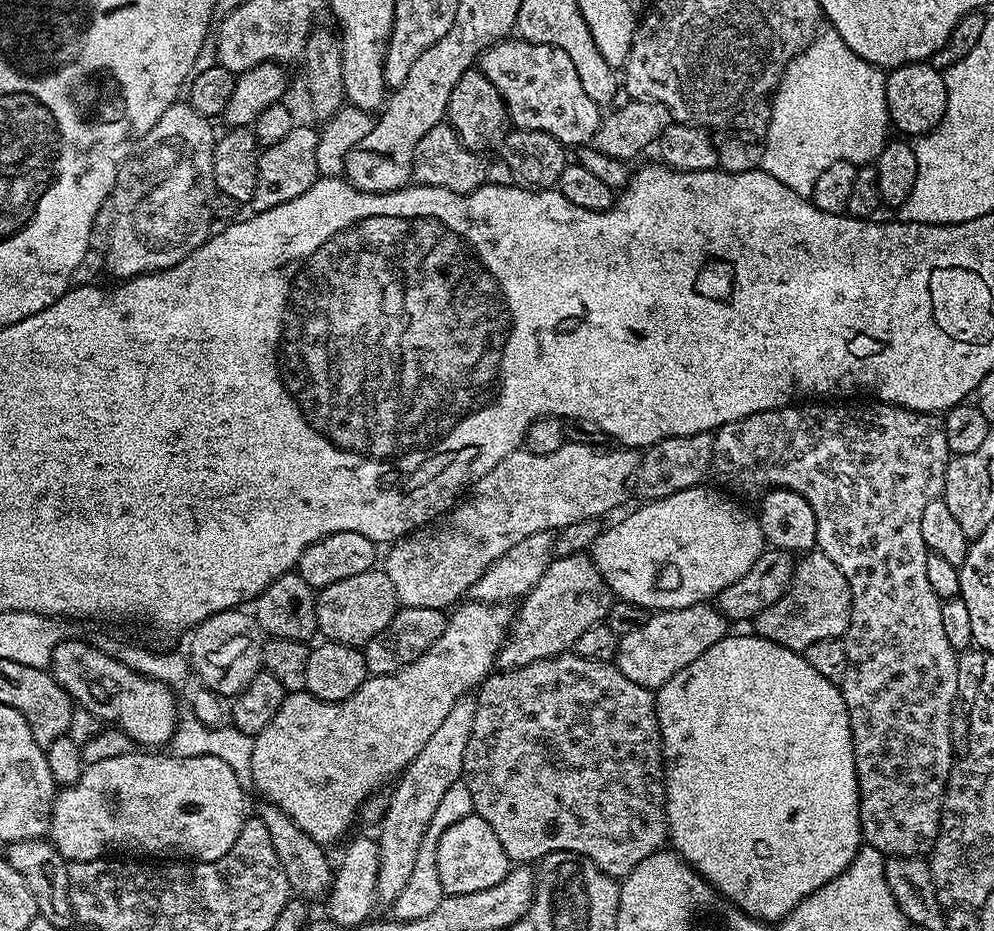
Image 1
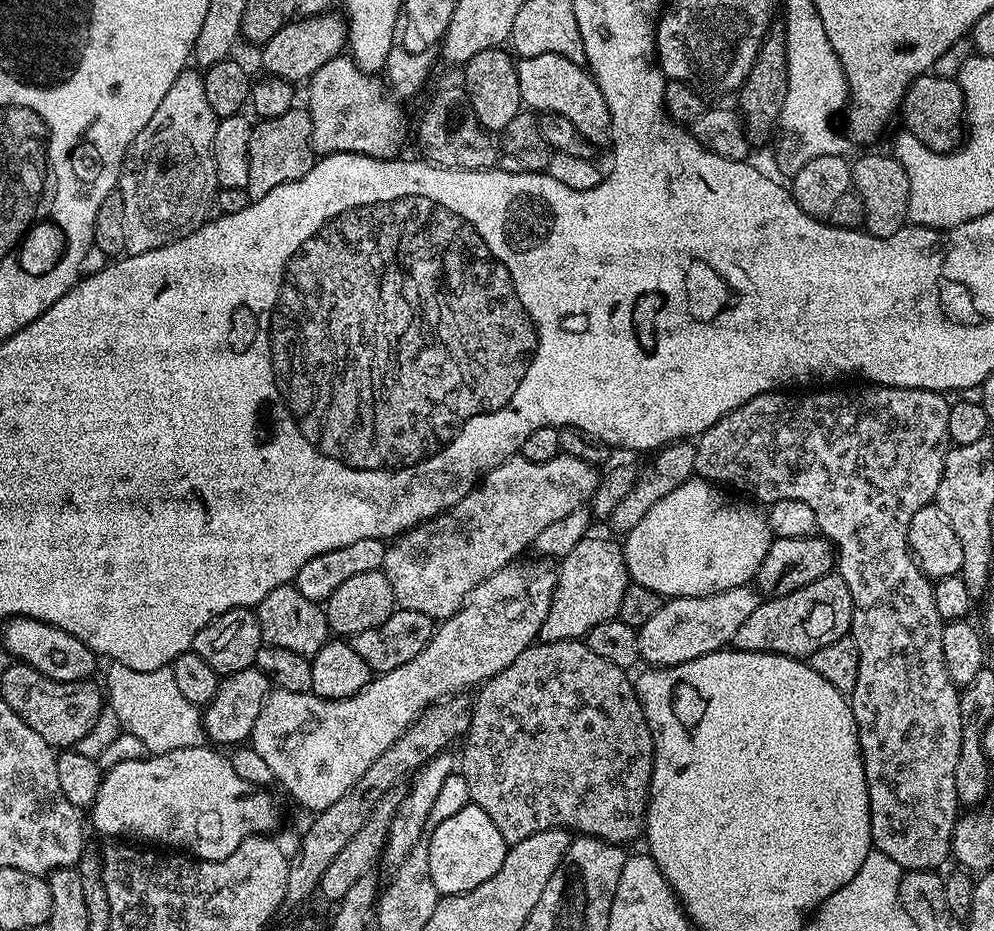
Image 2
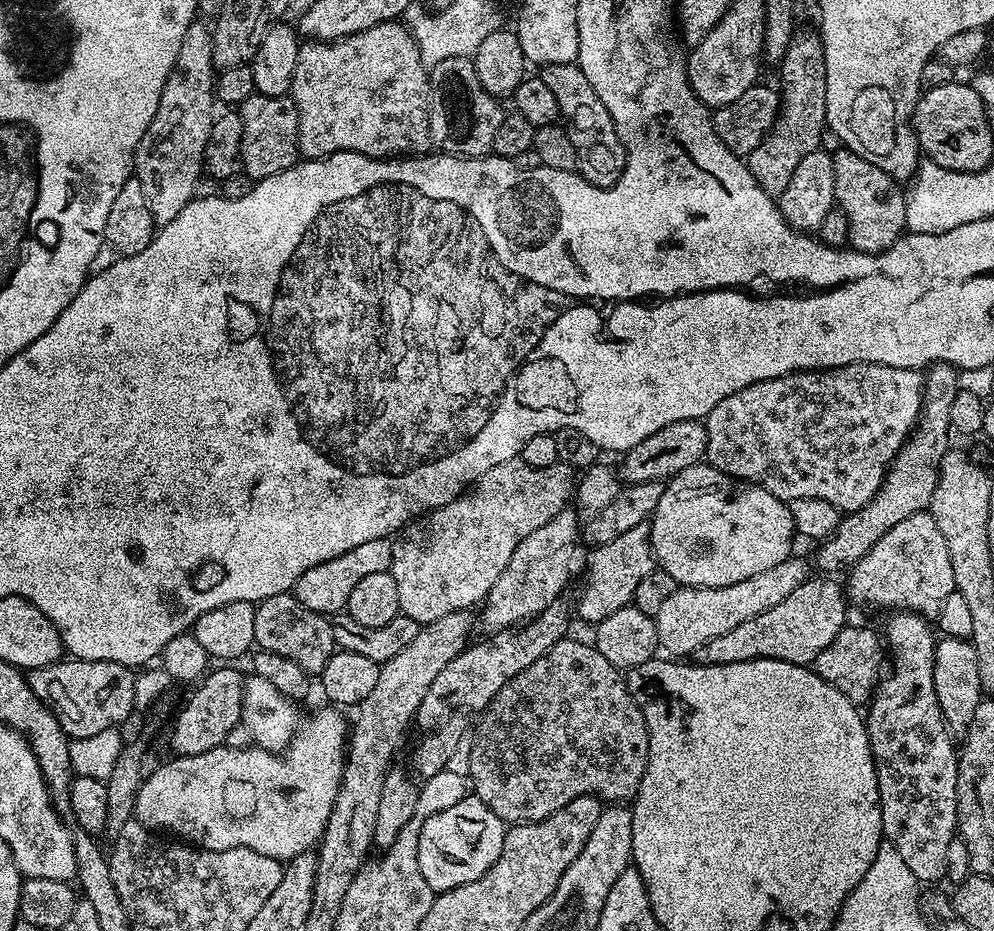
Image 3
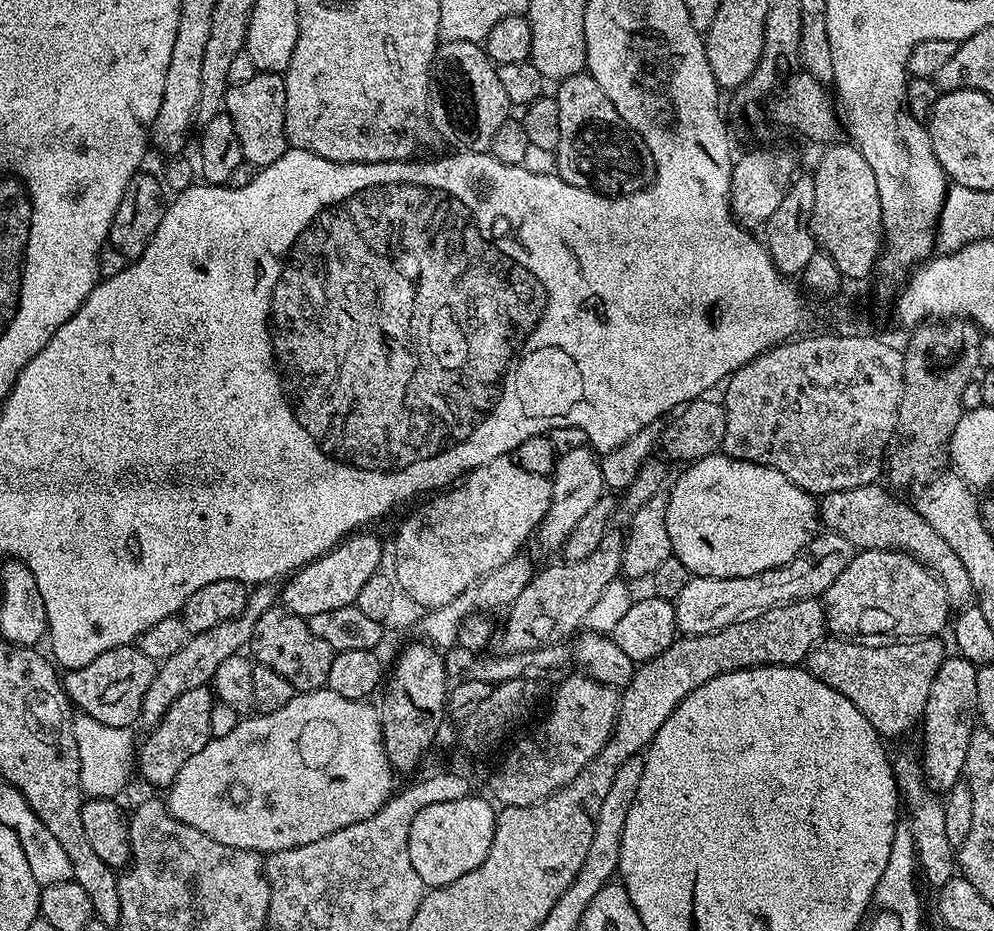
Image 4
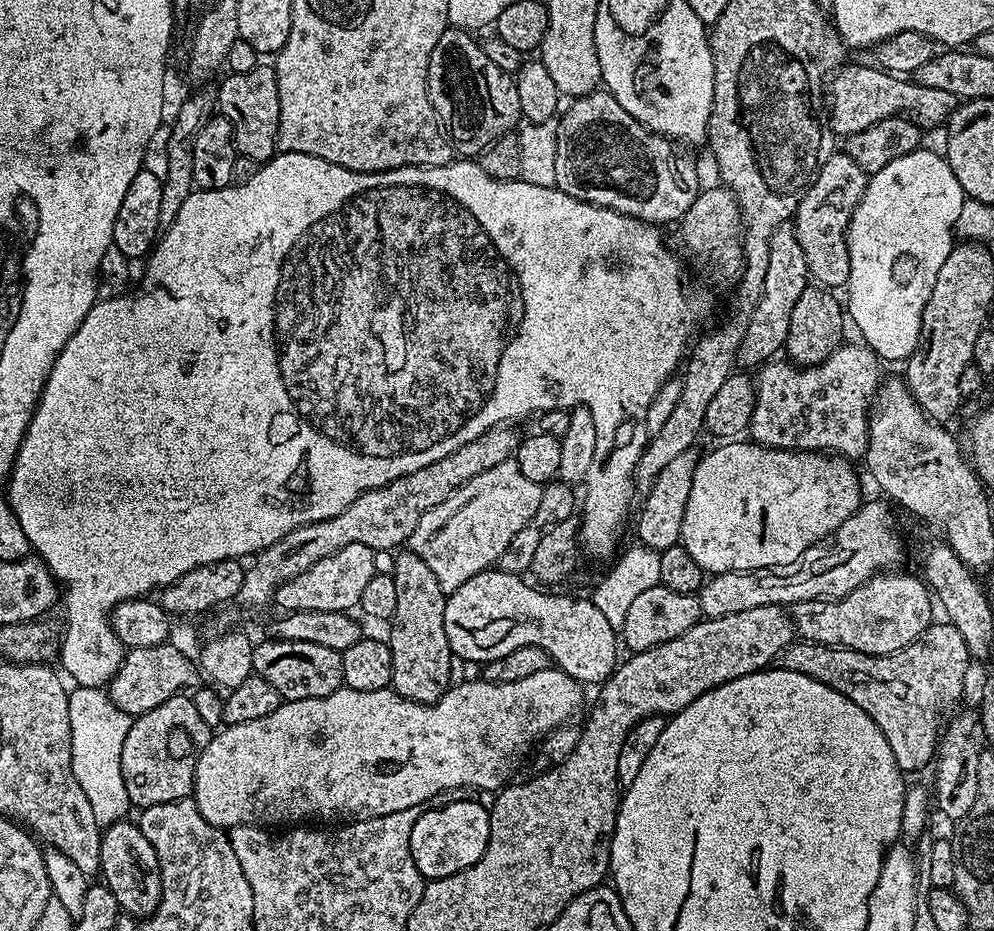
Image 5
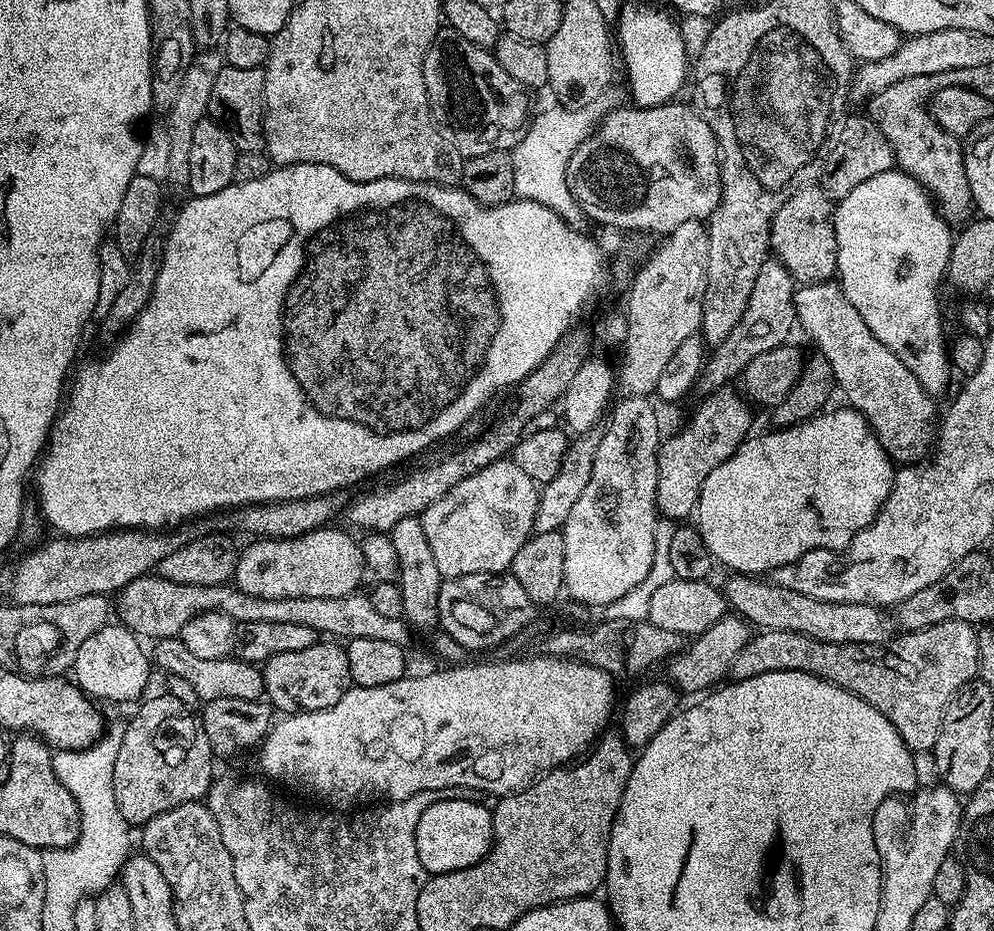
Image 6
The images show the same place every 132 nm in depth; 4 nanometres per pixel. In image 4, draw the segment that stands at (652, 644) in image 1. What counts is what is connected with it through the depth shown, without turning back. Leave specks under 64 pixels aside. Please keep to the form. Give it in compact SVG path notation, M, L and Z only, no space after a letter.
M824 530L813 535L808 547L804 549L801 555L777 568L762 570L762 574L750 574L738 578L692 576L686 582L682 594L678 594L674 601L676 605L677 633L686 636L714 634L726 626L734 626L738 622L758 618L762 614L766 614L766 610L776 608L779 604L787 604L789 600L811 600L823 597L825 590L834 582L834 578L838 578L838 574L842 574L842 570L846 570L846 566L852 561L853 555L854 549L849 540L842 539L836 532Z

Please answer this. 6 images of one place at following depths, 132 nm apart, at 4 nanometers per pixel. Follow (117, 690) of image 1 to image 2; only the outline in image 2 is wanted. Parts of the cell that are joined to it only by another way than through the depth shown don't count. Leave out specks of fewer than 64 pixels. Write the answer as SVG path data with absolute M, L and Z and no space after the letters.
M29 616L11 617L3 621L2 628L2 645L13 661L29 664L34 670L46 674L46 678L54 678L58 682L87 680L93 675L91 672L96 668L98 657L85 644L78 642L74 634Z

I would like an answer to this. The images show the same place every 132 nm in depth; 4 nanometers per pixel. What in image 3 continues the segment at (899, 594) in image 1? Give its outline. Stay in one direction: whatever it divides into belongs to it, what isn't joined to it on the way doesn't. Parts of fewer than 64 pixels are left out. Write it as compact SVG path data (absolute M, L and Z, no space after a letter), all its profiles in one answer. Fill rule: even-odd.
M847 364L841 368L821 368L810 372L791 372L780 378L759 380L718 402L714 410L703 421L706 426L706 450L704 451L707 463L713 468L735 476L737 480L751 482L768 488L770 494L781 498L795 498L809 496L822 498L822 502L830 502L841 513L847 514L865 508L878 494L884 476L888 473L888 466L898 454L898 450L908 441L912 430L920 418L920 408L924 405L924 377L925 373L919 368L903 368L902 366L882 366L881 364ZM893 611L882 628L882 640L890 653L892 673L885 675L877 684L872 699L866 708L868 741L874 758L874 770L878 774L878 794L882 806L882 826L887 843L892 844L902 854L906 866L914 874L917 882L925 885L935 880L944 880L948 874L946 853L950 842L957 839L958 825L956 811L958 798L958 744L954 734L942 714L938 704L938 694L934 692L934 650L937 637L932 636L932 628L925 617L916 612Z

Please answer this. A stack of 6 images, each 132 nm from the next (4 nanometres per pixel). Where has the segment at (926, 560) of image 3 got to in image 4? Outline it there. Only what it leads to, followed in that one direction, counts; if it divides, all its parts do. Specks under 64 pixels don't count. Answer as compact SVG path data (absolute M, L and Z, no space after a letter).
M890 548L857 551L852 561L834 578L822 597L826 628L833 637L861 642L892 642L897 638L923 638L936 636L950 624L948 595L938 577L925 564L906 552L894 552Z

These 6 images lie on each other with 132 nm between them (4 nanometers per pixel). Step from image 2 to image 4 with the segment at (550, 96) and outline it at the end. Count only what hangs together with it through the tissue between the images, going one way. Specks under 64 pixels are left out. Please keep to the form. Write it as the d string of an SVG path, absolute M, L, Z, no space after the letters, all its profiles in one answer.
M587 74L571 76L559 81L555 85L554 95L558 102L558 146L554 153L556 159L555 175L560 176L570 186L591 188L602 196L623 196L629 192L642 192L652 182L656 175L654 158L640 137L639 131L633 125L625 124L624 119L614 110L614 102L602 94L602 86L594 82L594 78Z

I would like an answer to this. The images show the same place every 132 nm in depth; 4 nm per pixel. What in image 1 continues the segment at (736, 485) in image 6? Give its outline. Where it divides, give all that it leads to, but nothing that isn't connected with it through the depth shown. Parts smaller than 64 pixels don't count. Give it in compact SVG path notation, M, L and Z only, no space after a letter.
M697 486L661 500L641 503L641 508L624 516L613 528L605 527L592 543L590 555L598 574L608 583L616 600L625 600L651 610L682 610L686 606L703 604L719 597L726 586L738 582L766 550L766 541L760 521L755 515L743 512L732 500L723 496L715 487Z

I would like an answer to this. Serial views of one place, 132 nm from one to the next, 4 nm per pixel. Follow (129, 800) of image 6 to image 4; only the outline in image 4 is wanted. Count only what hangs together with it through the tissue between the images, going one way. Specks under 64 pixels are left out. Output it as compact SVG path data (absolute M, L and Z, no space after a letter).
M205 686L198 690L189 690L187 694L182 694L178 702L166 710L162 722L143 737L138 748L138 776L141 776L148 784L153 784L161 790L167 789L178 778L178 770L202 750L212 739L210 730L210 710L214 703L214 692L211 687Z

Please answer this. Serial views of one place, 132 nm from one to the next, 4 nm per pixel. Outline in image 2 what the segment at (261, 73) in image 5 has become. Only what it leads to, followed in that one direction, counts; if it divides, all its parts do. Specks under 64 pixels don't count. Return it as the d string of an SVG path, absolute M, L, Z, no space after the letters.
M293 106L278 118L253 123L250 134L250 178L248 179L249 201L266 198L270 190L286 182L294 182L311 170L314 163L312 151L312 119L307 107Z

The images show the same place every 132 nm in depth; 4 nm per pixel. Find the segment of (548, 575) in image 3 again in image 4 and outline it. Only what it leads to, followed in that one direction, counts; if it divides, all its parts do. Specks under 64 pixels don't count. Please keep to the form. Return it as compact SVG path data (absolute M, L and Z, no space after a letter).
M588 446L559 453L556 468L550 479L552 481L550 506L538 529L538 540L540 536L540 544L548 552L554 551L555 548L556 551L563 549L566 538L570 538L570 530L574 530L578 518L582 518L582 514L587 514L593 508L594 502L598 502L606 492L597 453Z

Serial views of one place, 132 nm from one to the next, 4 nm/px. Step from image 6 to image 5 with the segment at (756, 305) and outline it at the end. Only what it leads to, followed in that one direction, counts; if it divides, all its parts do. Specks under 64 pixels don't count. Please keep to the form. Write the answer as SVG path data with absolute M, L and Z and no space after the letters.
M782 226L774 230L770 238L770 266L766 266L766 282L762 290L762 298L746 326L746 334L742 334L742 344L738 346L736 354L736 362L741 369L755 369L773 359L785 347L790 314L793 313L804 288L809 284L806 254L802 254L802 246L798 244L795 227Z

